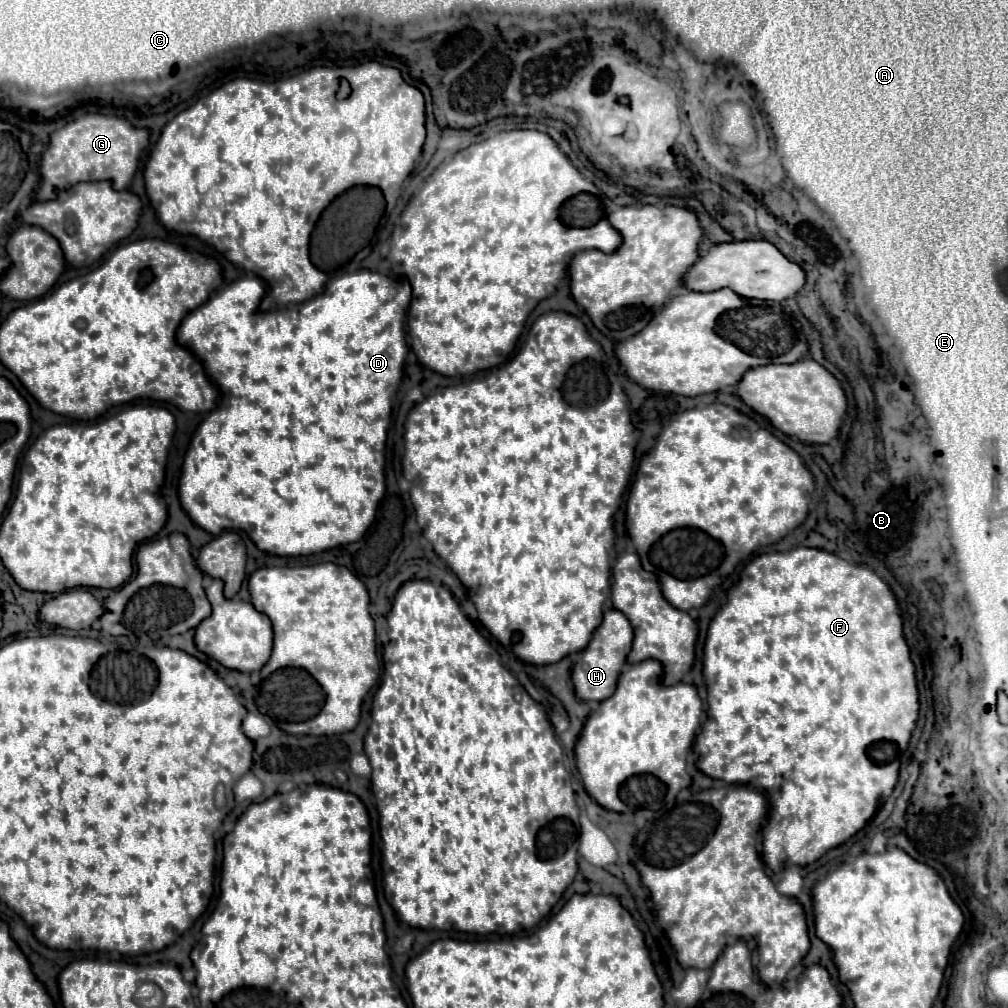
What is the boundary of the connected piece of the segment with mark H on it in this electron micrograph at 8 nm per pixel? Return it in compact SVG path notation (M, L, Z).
M615 608L605 610L605 618L601 626L595 630L589 646L583 650L581 660L573 664L571 678L575 684L575 694L581 700L597 700L597 702L609 698L617 688L617 678L621 674L621 668L627 662L631 644L633 644L633 626L627 620L627 616Z

